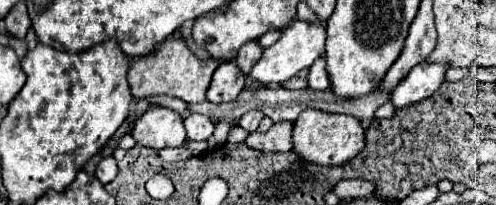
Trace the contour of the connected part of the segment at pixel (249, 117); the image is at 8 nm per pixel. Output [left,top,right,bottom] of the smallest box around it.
[239,109,263,133]

